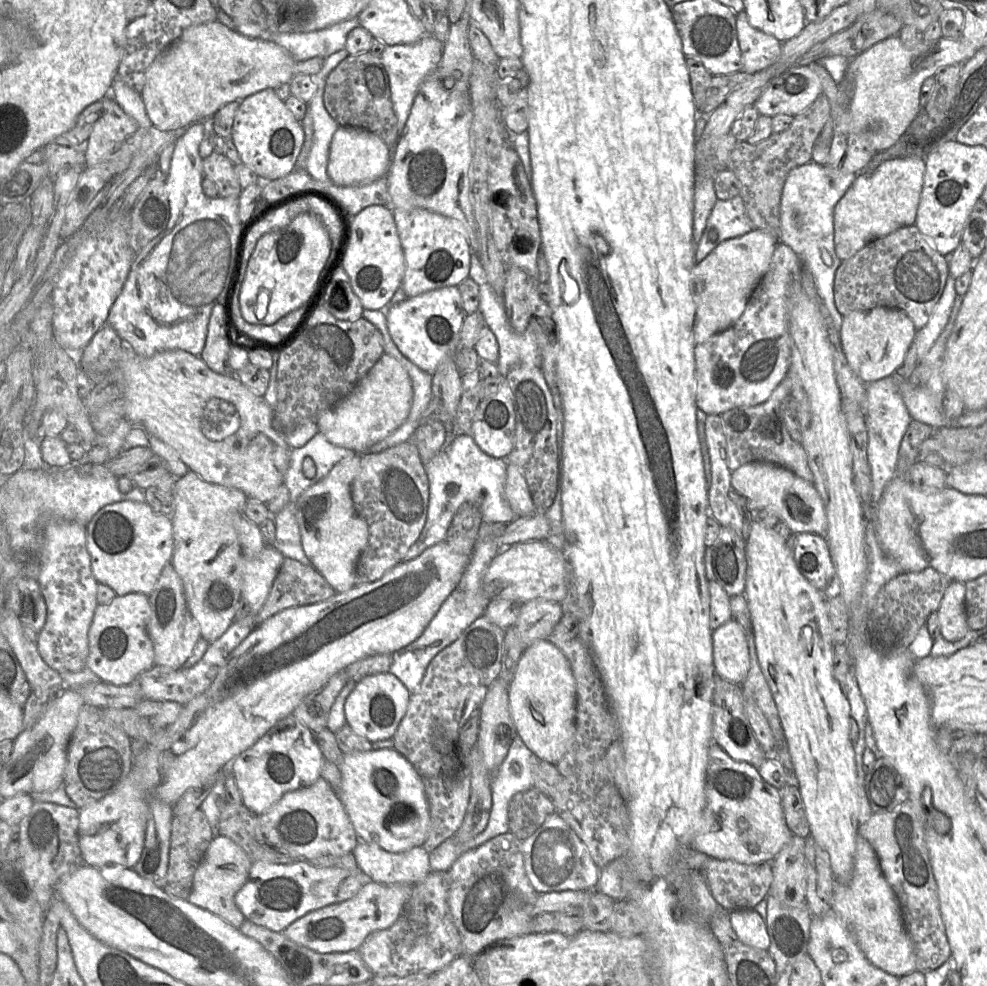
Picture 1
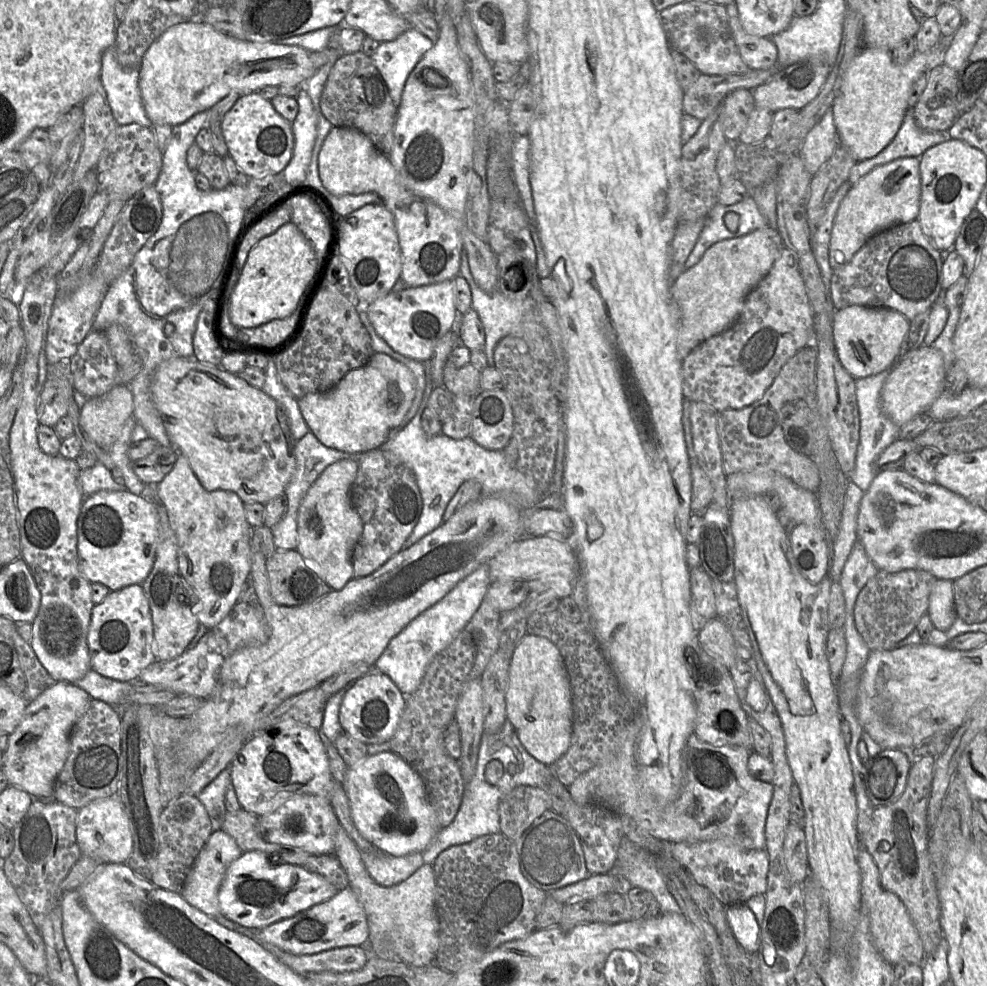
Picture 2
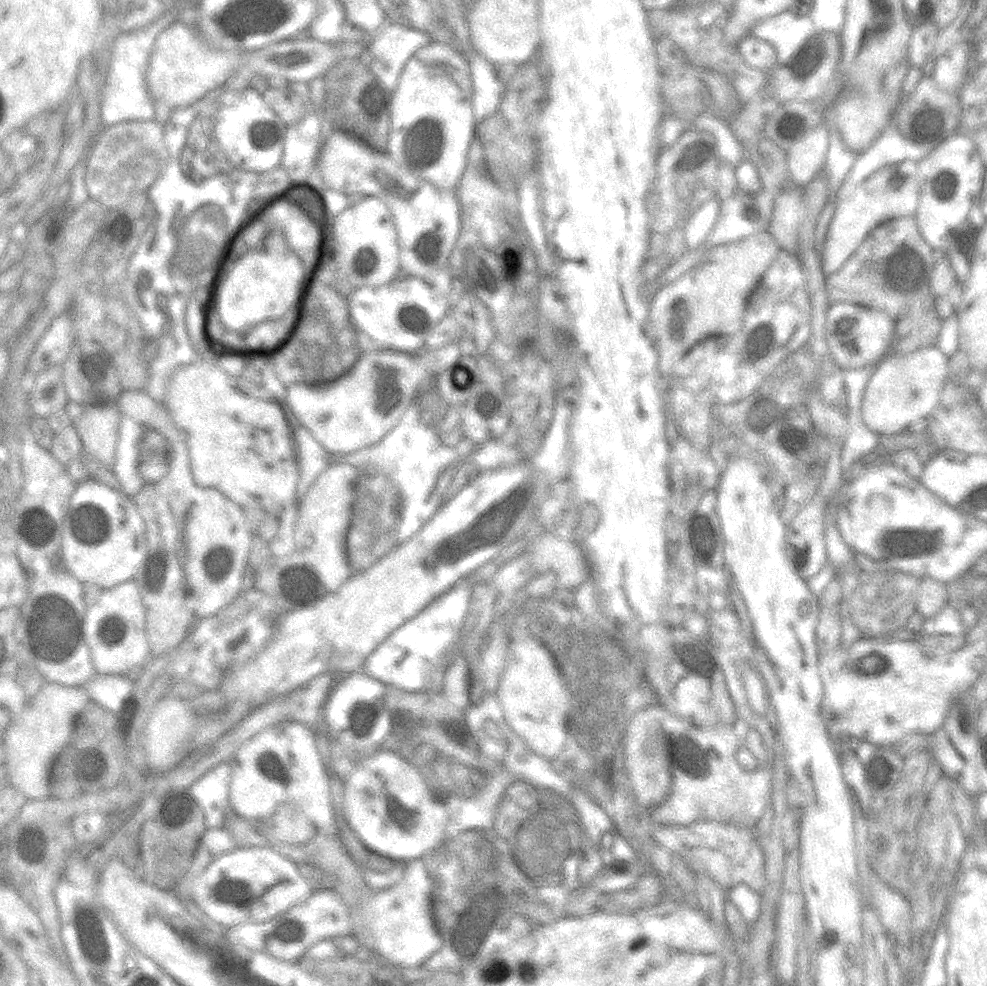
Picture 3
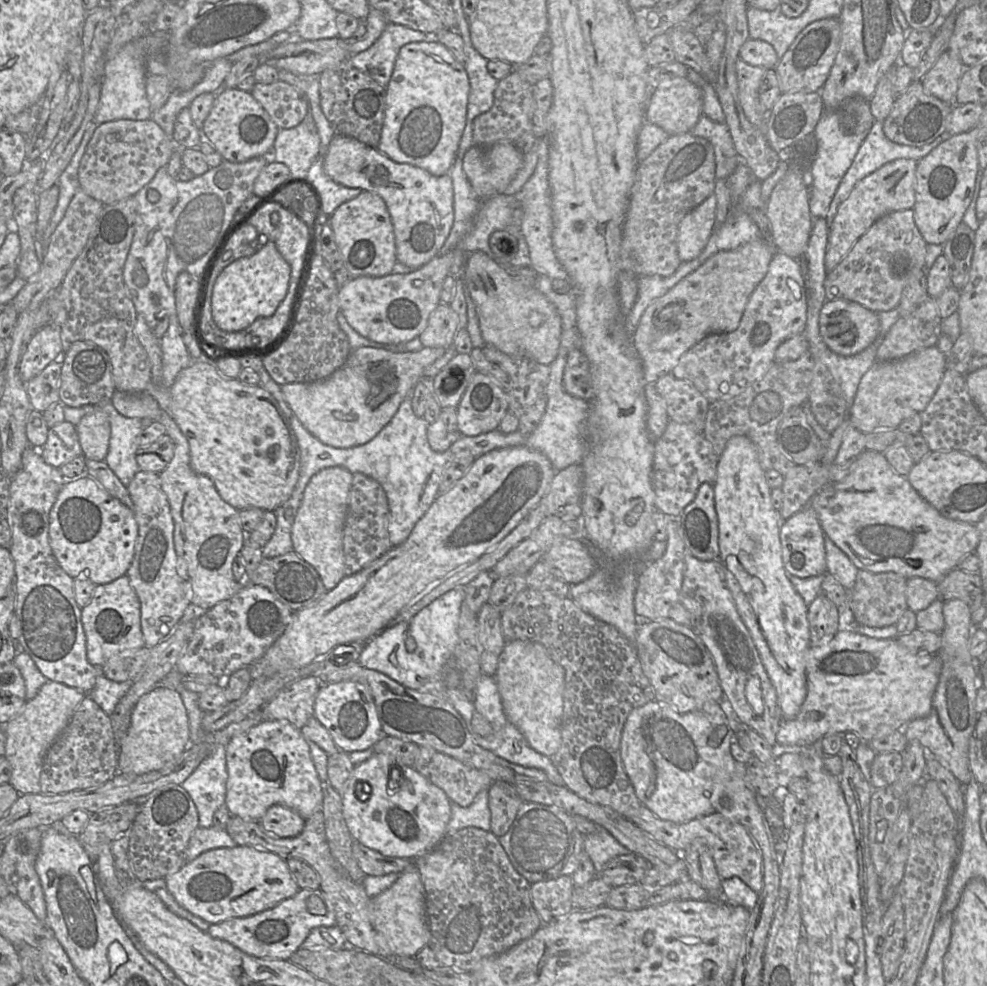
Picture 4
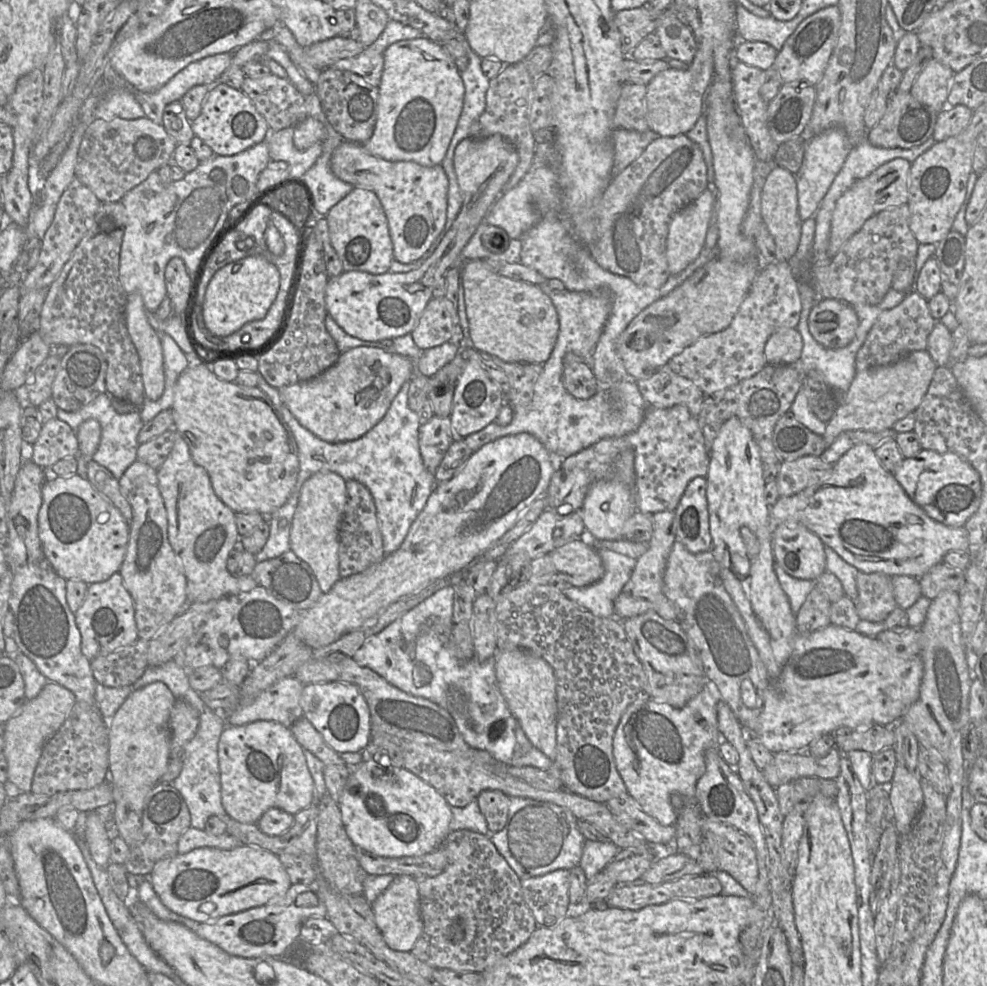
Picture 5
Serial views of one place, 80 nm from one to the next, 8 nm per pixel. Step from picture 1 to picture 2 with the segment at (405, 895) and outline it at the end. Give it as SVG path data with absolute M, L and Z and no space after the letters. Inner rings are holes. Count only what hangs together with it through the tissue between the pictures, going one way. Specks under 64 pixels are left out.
M347 887L327 901L316 904L293 917L256 930L261 940L296 955L316 954L345 946L364 946L369 939L365 910L354 891Z

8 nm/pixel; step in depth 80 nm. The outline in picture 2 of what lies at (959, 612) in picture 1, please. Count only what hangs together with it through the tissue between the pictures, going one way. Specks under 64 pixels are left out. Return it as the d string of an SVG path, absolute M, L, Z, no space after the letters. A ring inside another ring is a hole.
M936 580L929 596L927 615L935 628L948 630L955 621L957 614L954 608L954 592L952 580Z

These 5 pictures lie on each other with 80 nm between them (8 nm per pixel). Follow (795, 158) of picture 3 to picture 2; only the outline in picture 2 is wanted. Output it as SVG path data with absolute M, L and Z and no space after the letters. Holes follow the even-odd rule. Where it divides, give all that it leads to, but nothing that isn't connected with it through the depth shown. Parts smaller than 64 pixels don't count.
M828 110L807 134L798 152L806 170L813 176L830 159L838 146L833 112Z

